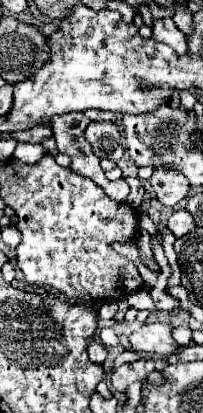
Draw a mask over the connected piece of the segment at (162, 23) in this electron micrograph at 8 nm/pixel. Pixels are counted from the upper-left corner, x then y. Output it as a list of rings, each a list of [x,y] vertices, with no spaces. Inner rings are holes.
[[[171,18],[155,20],[155,24],[153,24],[153,40],[171,46],[177,54],[185,54],[185,50],[187,50],[187,36],[173,24]]]

